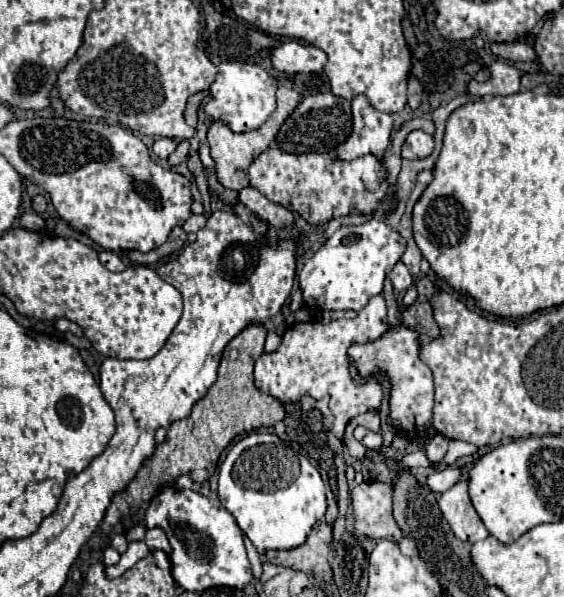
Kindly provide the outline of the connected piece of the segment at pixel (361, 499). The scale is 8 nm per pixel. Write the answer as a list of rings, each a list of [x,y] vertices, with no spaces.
[[[362,483],[352,489],[356,533],[370,539],[392,537],[406,557],[418,557],[418,543],[406,537],[392,517],[392,489],[384,483]]]

